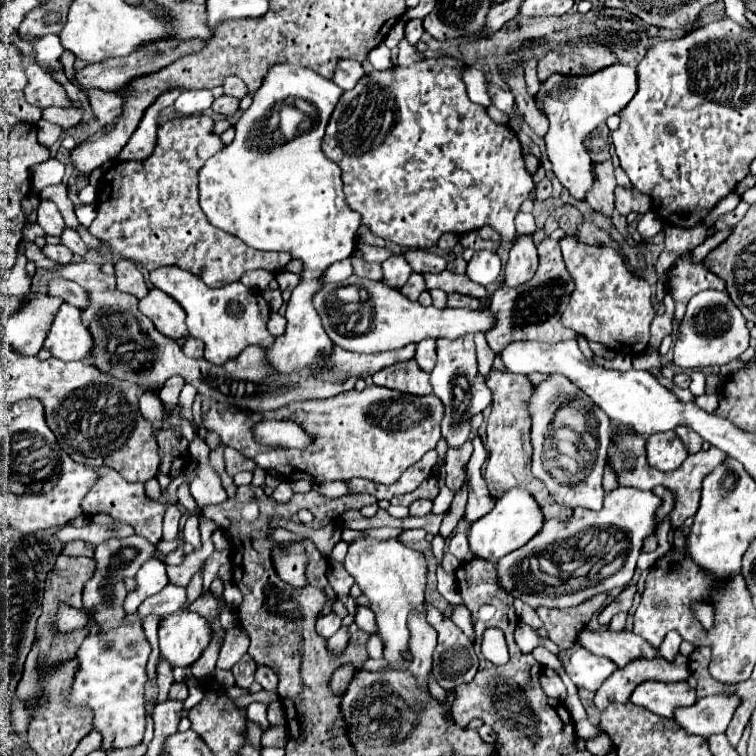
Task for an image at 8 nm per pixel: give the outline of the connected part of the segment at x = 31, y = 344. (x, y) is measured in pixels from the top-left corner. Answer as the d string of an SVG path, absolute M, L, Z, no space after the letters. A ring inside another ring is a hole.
M28 293L24 305L2 321L4 341L8 341L14 351L22 351L22 355L36 355L42 349L46 331L60 303L62 299L58 297Z

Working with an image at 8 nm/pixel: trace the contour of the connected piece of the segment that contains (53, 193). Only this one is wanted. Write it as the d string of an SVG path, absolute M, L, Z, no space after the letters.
M64 183L42 189L42 191L38 193L38 197L40 197L40 199L50 199L50 201L54 201L56 207L58 207L58 211L62 213L66 225L72 227L72 229L78 227L78 219L76 219L76 213L74 213L74 205L72 205L70 199L68 199L68 187L66 187Z

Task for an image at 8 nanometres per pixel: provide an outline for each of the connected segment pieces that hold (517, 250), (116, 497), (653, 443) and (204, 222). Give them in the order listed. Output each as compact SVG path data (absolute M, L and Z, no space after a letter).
M516 235L514 245L510 249L510 257L504 271L504 283L508 287L516 287L526 283L536 271L538 265L538 253L536 245L532 241L532 235Z
M96 467L94 471L98 471L98 483L92 487L92 491L86 493L86 499L82 499L82 513L86 517L106 513L116 521L132 525L136 529L136 535L148 539L150 543L158 543L162 537L162 517L166 513L166 507L160 501L150 501L144 495L142 483L128 483L118 471L110 467Z
M666 431L662 435L650 435L646 443L648 463L658 471L672 471L682 465L688 457L684 443L678 439L674 431Z
M208 115L174 117L172 121L166 121L158 127L158 141L150 157L140 161L118 161L110 171L106 171L100 183L98 215L88 231L108 247L112 257L124 257L142 263L148 271L162 265L178 265L202 277L202 281L210 287L222 287L226 283L240 281L240 277L252 269L278 273L286 267L290 255L276 251L256 251L238 237L220 231L206 219L206 215L202 215L202 209L198 205L198 171L212 155L216 155L224 147L220 135L216 135L212 129L214 121Z

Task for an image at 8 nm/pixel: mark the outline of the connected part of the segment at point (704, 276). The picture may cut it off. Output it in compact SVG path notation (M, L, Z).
M686 251L686 255L680 255L668 269L668 285L676 303L688 303L692 295L704 289L724 291L726 287L726 283L710 269L706 269L704 263L694 261L690 251Z

